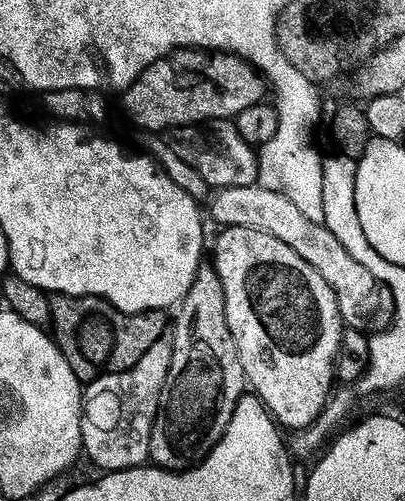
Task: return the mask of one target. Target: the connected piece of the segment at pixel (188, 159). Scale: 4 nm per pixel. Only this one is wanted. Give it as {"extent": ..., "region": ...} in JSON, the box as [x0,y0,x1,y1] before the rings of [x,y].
{"extent":[173,119,259,187],"region":[[[224,119],[197,125],[184,125],[174,134],[173,148],[177,159],[181,159],[205,179],[209,187],[245,187],[256,184],[259,171],[256,150],[237,131],[234,120]]]}

